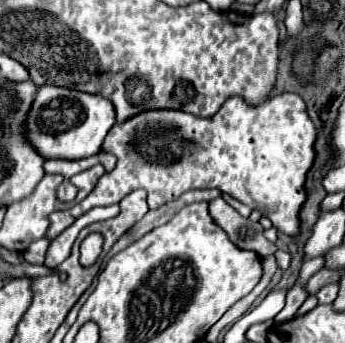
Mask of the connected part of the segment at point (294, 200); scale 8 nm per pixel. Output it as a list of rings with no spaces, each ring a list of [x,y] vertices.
[[[289,92],[273,96],[261,106],[247,106],[241,98],[229,98],[213,118],[195,118],[193,114],[183,114],[177,110],[149,110],[137,114],[123,124],[115,124],[103,142],[103,150],[117,156],[117,166],[99,178],[95,190],[83,202],[75,204],[71,210],[51,214],[51,226],[47,236],[55,238],[61,230],[65,230],[65,226],[69,226],[75,218],[79,218],[93,206],[117,204],[123,196],[137,188],[147,190],[149,208],[161,206],[169,200],[177,200],[183,192],[191,188],[217,188],[241,200],[243,204],[257,208],[273,222],[273,226],[279,228],[279,232],[287,236],[299,236],[299,212],[303,202],[307,200],[305,178],[315,160],[315,138],[317,128],[307,116],[305,102],[297,94]]]

